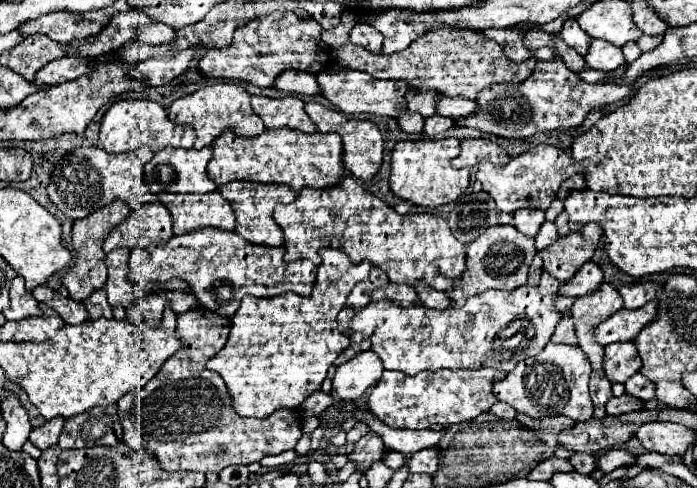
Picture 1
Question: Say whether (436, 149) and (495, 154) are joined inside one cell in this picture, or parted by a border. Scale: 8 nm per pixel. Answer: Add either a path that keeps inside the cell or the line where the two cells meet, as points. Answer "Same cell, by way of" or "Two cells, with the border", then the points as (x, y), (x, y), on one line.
Two cells, with the border (460, 142), (461, 153), (453, 161), (450, 161), (451, 166), (456, 169), (466, 167), (470, 168)

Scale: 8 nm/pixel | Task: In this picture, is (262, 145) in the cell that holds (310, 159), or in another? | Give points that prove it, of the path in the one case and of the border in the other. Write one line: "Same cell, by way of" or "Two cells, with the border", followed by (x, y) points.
Same cell, by way of (283, 150)

